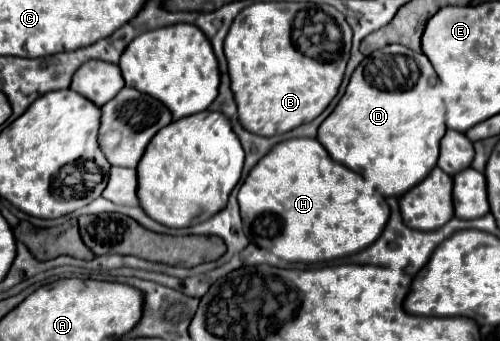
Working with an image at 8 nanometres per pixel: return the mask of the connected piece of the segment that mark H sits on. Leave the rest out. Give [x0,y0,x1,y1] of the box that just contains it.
[239,139,389,263]

